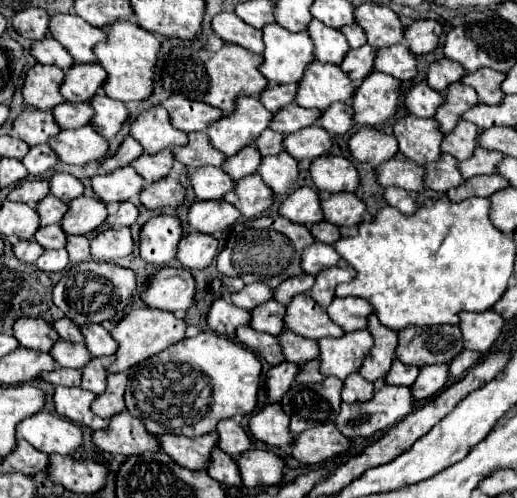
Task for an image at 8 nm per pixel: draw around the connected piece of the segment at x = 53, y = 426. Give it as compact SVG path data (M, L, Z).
M39 412L23 420L17 434L45 454L69 456L83 448L81 426L53 412Z

